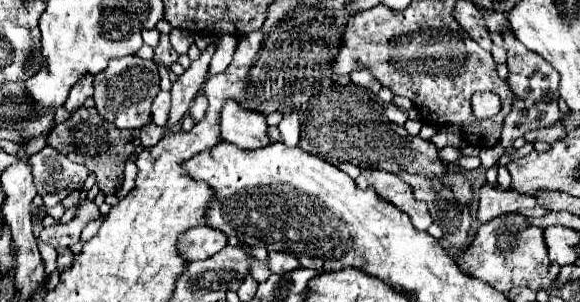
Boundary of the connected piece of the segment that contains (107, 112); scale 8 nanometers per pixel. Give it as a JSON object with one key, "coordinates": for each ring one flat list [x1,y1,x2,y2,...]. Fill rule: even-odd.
{"coordinates":[[123,56,123,58,115,58,109,62,109,66,99,72,95,78,93,78,93,88,95,88,95,108,97,112,111,124,115,124,115,128,123,130,123,128,141,128,145,126,149,120,151,120,151,102,153,98,159,94,159,70,157,66,151,62,151,60,141,60,137,56],[107,98,111,98,117,106,107,106]]}

